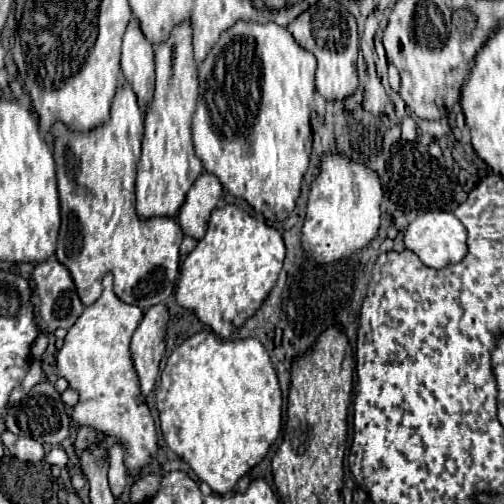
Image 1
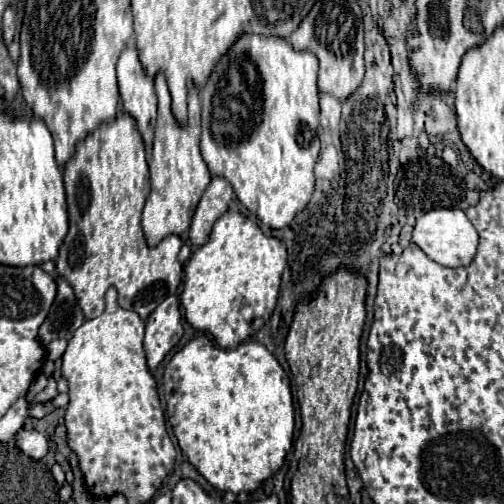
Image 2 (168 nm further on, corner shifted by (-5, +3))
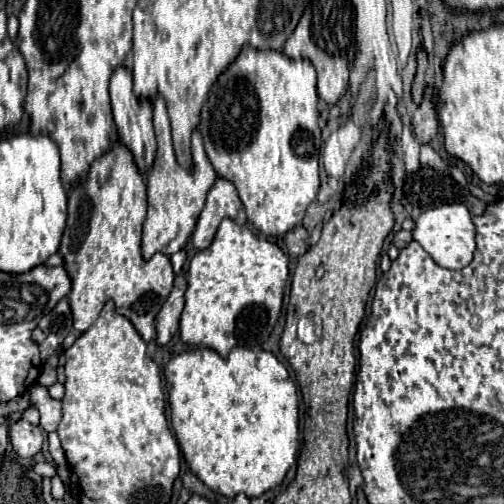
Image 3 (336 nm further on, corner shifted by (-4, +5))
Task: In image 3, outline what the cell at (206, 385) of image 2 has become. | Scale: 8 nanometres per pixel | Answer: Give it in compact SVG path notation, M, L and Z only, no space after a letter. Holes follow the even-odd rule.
M199 347L173 357L165 367L165 381L169 391L171 427L185 461L207 487L225 497L245 493L253 499L285 479L289 467L297 461L299 397L285 365L279 363L273 353L255 353L253 349L235 347L229 357L223 359L213 349Z

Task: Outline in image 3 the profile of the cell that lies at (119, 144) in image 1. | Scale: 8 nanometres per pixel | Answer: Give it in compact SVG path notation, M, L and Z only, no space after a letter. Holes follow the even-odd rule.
M115 139L111 151L93 161L87 179L73 185L73 191L69 195L67 229L63 233L59 249L61 249L63 263L69 271L69 277L73 281L73 289L69 293L69 305L73 311L73 327L77 333L85 333L99 317L103 305L111 299L115 303L115 311L127 317L147 343L157 339L155 319L171 293L175 273L171 269L171 263L169 265L149 263L141 257L141 227L145 221L145 209L147 209L147 189L143 177L139 175L127 147L123 147Z

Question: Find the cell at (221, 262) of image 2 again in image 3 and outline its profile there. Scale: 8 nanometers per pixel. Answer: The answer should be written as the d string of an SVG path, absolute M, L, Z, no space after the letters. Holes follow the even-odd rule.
M223 219L211 247L199 251L189 263L189 287L179 321L181 341L205 345L223 359L233 347L257 349L269 339L281 315L287 277L289 259L275 243L253 235L245 225Z

